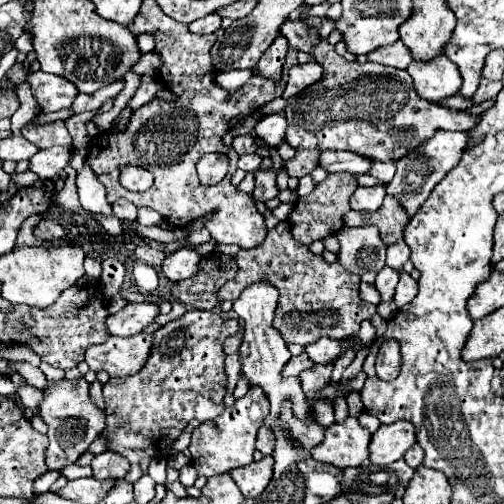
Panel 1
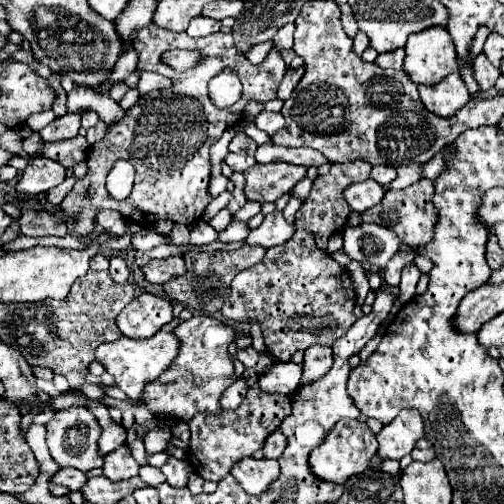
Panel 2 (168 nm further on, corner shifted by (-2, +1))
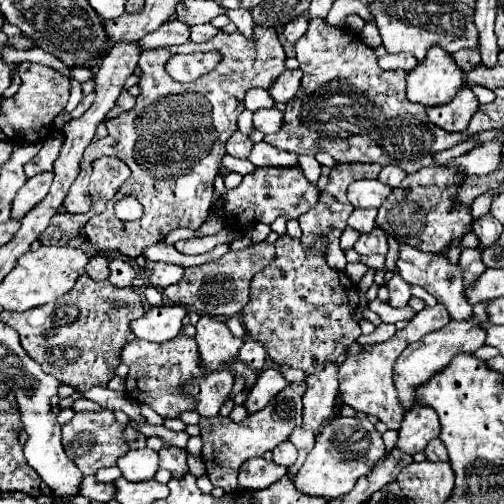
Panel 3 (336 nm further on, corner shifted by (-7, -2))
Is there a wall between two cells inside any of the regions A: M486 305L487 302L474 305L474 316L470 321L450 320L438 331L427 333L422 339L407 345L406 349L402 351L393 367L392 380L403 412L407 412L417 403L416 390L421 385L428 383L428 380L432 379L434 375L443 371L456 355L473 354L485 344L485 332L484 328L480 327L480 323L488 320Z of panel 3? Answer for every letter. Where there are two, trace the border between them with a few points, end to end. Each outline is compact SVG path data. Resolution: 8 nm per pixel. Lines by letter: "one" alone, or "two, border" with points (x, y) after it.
A: one

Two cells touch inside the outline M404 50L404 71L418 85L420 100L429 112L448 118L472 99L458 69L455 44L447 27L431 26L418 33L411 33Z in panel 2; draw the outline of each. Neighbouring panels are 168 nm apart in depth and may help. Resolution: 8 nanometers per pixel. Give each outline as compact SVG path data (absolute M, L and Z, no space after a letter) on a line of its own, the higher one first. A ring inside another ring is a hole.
M431 26L418 33L411 33L404 50L404 71L416 85L438 85L449 73L459 70L455 44L447 27Z
M459 70L449 73L438 85L418 85L418 94L425 108L442 118L453 116L472 99Z

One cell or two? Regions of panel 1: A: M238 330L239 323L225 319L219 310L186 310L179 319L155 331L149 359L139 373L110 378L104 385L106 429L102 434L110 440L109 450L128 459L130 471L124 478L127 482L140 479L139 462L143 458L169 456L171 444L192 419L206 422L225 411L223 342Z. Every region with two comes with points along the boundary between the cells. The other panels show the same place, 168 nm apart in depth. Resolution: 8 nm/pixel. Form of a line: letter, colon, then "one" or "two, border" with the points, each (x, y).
A: one

